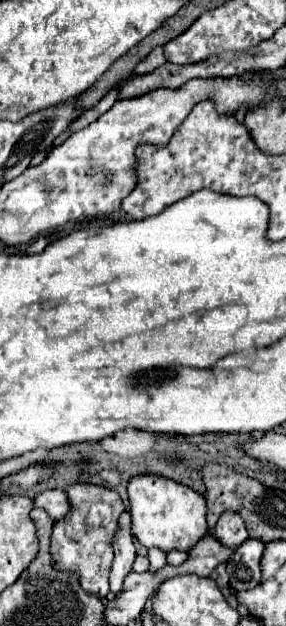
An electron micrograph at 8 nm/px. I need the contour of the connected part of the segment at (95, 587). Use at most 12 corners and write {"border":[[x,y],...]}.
{"border":[[74,484],[72,512],[54,524],[54,568],[110,592],[116,490]]}

